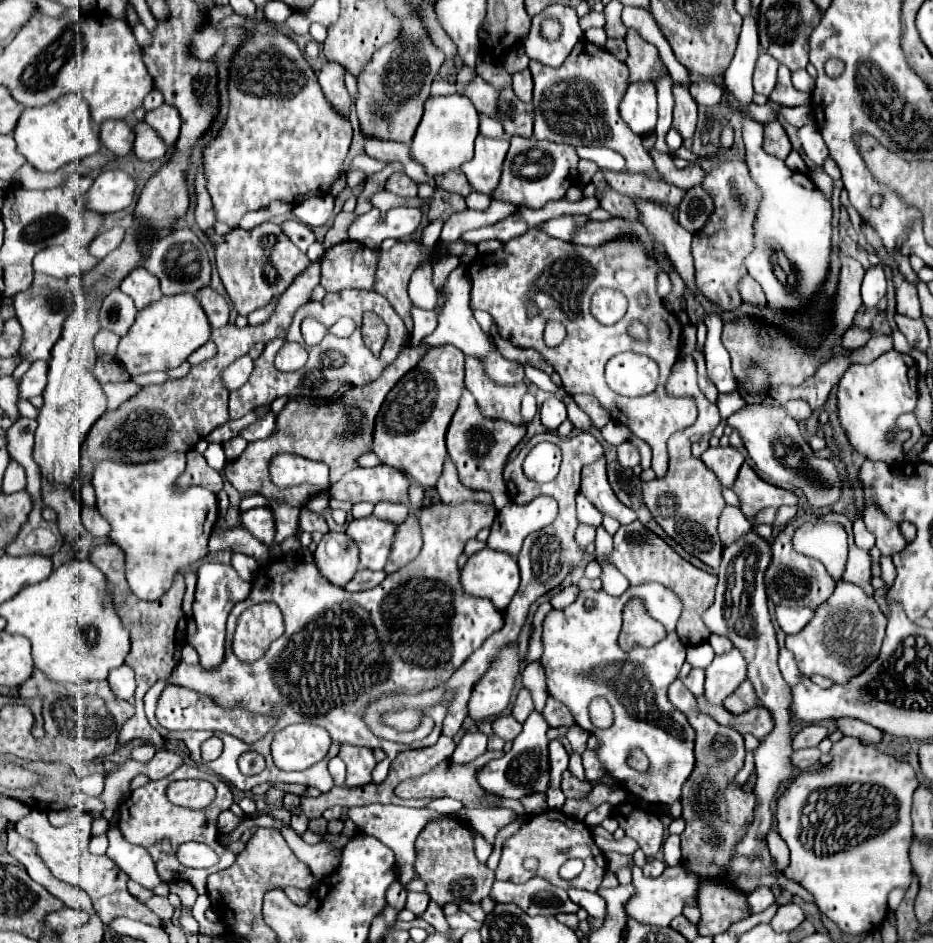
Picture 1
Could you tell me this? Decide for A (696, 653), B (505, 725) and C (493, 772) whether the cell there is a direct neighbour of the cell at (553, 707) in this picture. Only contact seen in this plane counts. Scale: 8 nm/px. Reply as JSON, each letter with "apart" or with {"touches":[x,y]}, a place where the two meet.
{"A":"apart","B":"apart","C":{"touches":[545,720]}}

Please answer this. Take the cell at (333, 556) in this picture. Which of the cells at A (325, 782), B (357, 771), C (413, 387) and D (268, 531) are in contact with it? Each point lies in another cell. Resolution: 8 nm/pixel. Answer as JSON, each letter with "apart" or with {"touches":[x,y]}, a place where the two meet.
{"A":{"touches":[325,578]},"B":"apart","C":"apart","D":"apart"}

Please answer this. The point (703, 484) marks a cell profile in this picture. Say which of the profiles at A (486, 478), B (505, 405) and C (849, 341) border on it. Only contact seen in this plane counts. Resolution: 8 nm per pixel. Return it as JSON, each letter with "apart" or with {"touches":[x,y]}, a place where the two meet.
{"A":"apart","B":"apart","C":"apart"}

